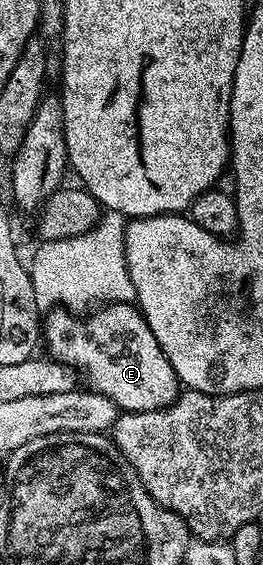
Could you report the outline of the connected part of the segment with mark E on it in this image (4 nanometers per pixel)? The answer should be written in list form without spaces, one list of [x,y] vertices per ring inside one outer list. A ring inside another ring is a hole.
[[[114,301],[113,304],[96,308],[86,315],[76,315],[72,310],[56,307],[42,318],[41,337],[45,345],[47,341],[46,352],[54,360],[70,365],[76,374],[81,375],[82,380],[83,377],[87,380],[84,382],[90,388],[113,399],[113,403],[124,413],[157,411],[166,405],[172,405],[179,398],[179,376],[173,371],[169,359],[165,359],[153,331],[149,331],[149,323],[145,323],[143,314],[134,304]]]

